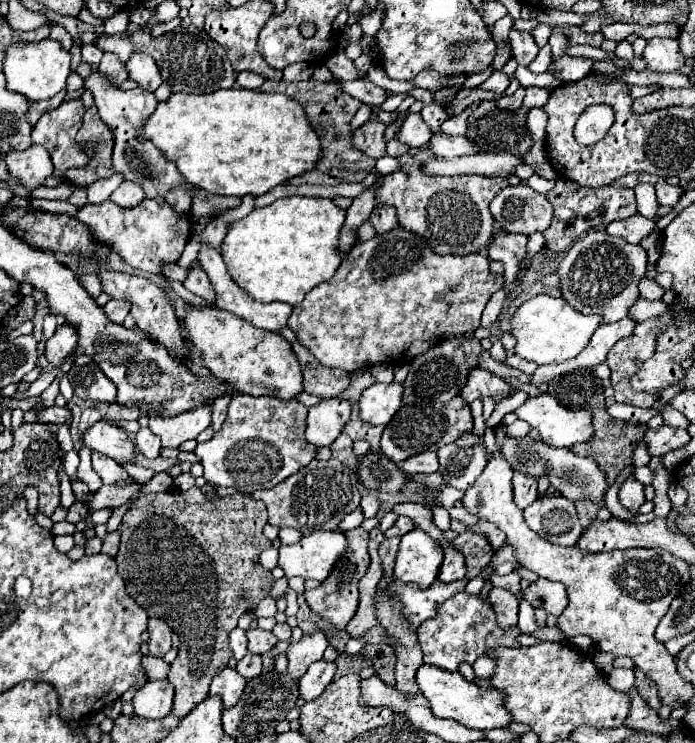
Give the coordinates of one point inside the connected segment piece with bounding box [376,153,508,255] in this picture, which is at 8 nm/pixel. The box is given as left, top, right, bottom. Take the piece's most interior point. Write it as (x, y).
(454, 212)

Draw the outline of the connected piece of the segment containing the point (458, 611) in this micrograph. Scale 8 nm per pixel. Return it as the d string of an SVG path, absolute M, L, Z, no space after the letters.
M456 593L456 597L450 597L440 605L438 617L432 621L424 621L420 625L418 641L424 651L424 661L438 665L440 669L446 671L456 671L462 661L474 663L476 657L484 655L490 649L496 647L516 647L518 641L518 629L512 629L512 633L500 633L496 619L494 619L494 609L490 603L484 603L478 595L468 595L468 593Z

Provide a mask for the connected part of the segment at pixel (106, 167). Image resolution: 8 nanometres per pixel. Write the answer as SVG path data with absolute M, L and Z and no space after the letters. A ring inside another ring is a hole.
M90 91L82 95L82 103L86 107L86 115L82 121L82 127L78 131L76 143L80 151L88 155L88 163L80 169L66 171L66 183L74 187L88 187L98 179L112 177L116 171L112 167L112 147L114 147L114 135L110 127L100 119L98 109L94 105L94 97Z

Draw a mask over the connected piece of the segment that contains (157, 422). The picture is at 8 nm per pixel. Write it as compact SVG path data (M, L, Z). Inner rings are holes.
M206 403L166 419L162 415L150 413L148 427L154 435L162 439L162 447L180 447L184 441L196 439L196 435L210 425L210 419L212 419L212 403Z

